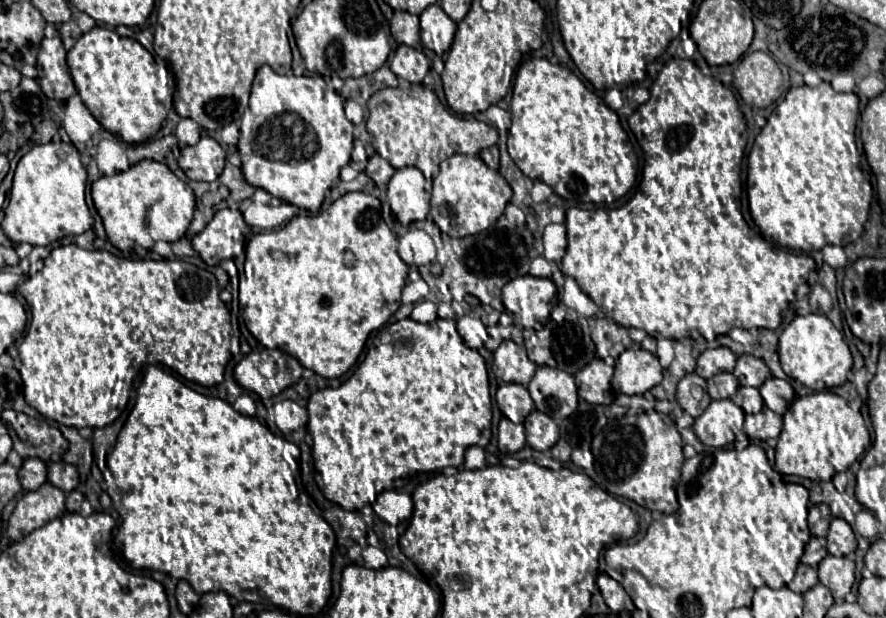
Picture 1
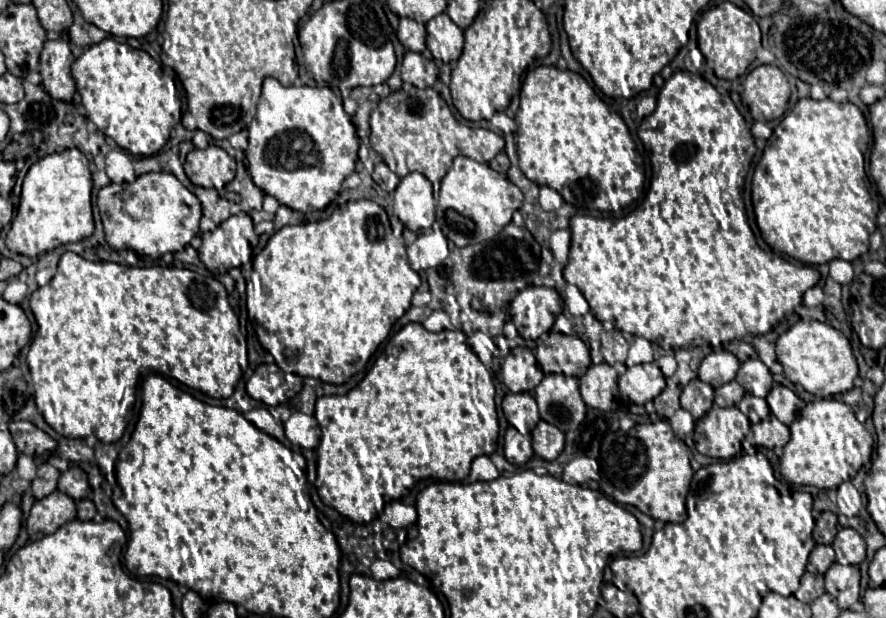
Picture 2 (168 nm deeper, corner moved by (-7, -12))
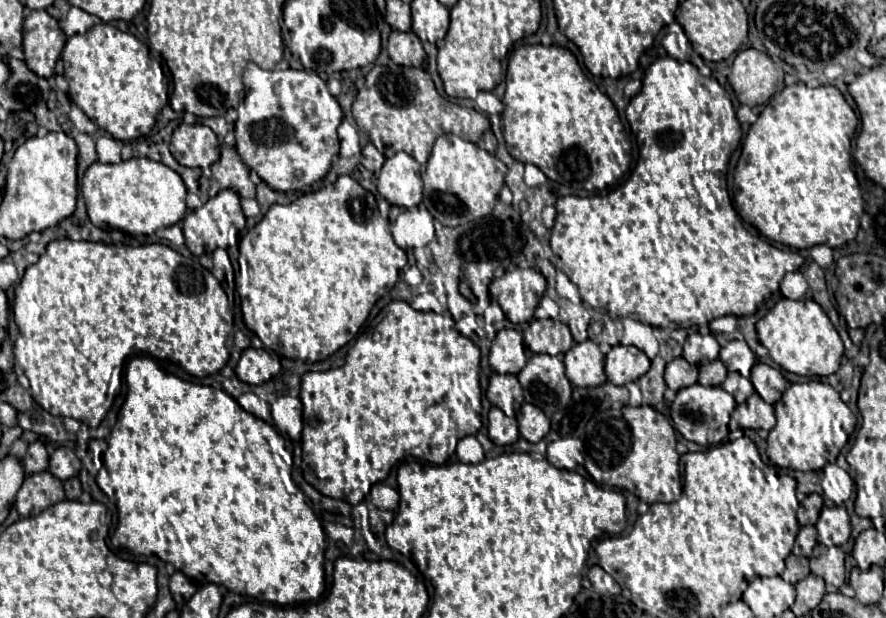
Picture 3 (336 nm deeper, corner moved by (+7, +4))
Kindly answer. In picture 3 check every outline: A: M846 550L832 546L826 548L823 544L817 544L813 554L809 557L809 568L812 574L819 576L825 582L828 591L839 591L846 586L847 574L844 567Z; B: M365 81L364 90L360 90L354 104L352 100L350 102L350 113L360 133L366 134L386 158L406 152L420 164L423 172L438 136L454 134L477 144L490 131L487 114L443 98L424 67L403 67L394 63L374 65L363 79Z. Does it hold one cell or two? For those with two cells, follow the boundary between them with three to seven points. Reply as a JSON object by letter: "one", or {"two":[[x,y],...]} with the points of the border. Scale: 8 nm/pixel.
{"A":"one","B":"one"}

